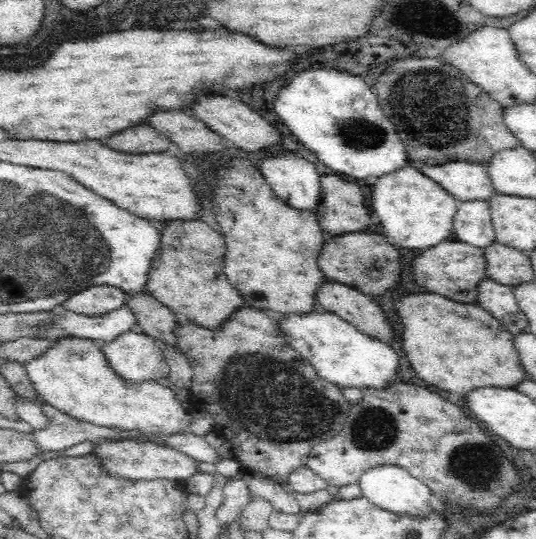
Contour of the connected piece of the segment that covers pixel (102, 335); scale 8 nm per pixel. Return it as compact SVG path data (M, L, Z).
M127 306L119 307L109 313L88 314L75 313L73 310L56 307L49 311L49 317L45 317L45 321L39 321L37 325L33 325L33 337L43 338L46 340L60 340L61 338L79 338L91 339L96 342L110 342L126 330L131 330L136 324L133 312Z

